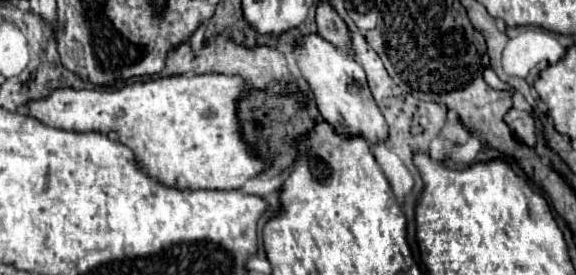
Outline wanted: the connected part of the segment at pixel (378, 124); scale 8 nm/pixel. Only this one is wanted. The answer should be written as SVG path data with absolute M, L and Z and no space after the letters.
M309 33L295 45L295 61L301 71L301 77L309 85L313 99L319 107L319 113L325 121L329 121L339 133L345 135L363 135L371 143L379 143L387 137L387 123L375 105L365 71L359 63L355 63L347 53L337 51L333 43L321 39L321 35Z

